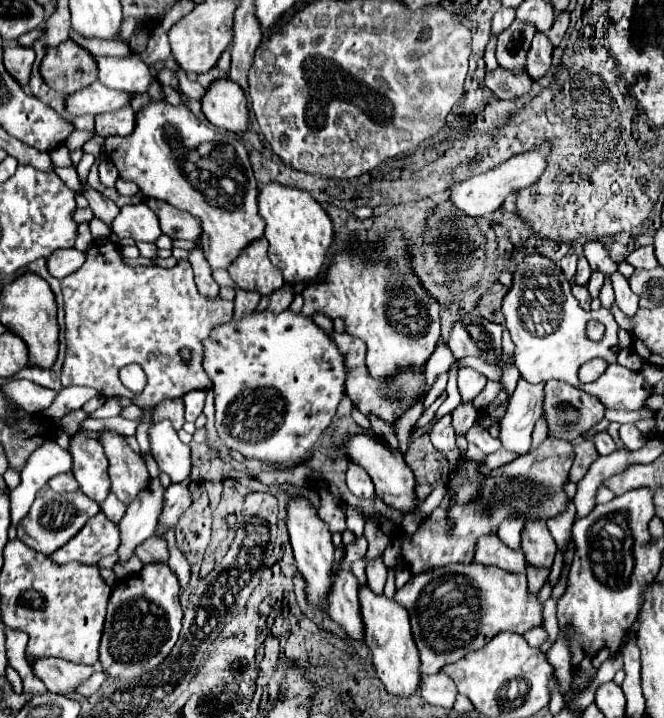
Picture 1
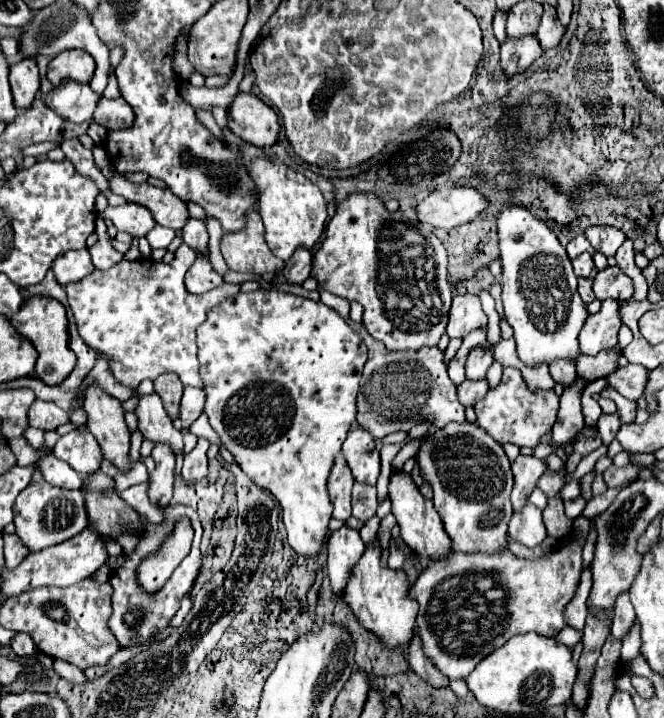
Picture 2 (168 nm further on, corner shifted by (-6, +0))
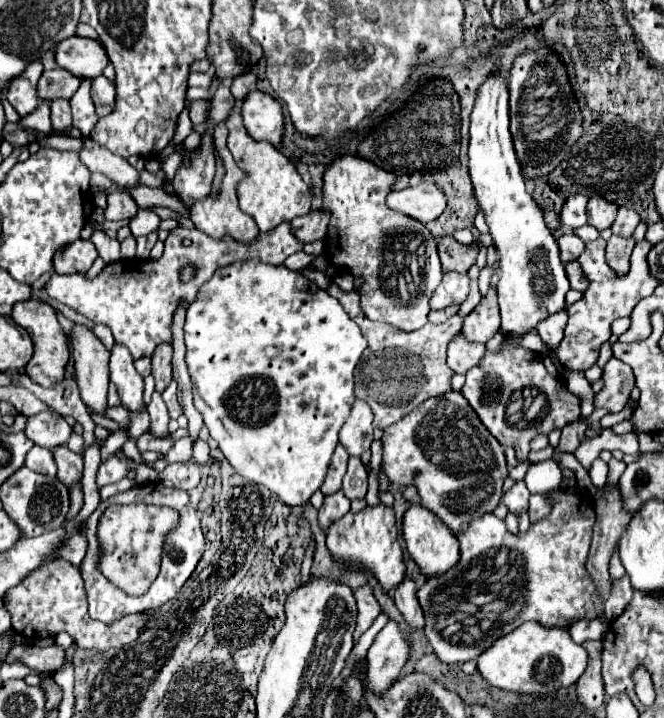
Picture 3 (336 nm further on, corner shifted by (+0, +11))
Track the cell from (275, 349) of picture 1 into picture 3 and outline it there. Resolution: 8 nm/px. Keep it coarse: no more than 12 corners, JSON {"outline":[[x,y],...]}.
{"outline":[[289,268],[187,308],[195,408],[245,480],[321,488],[367,348]]}

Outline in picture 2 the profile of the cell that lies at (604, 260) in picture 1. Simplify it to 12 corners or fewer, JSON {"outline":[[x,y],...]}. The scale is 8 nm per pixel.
{"outline":[[591,225],[585,235],[593,249],[609,255],[625,241],[621,229]]}

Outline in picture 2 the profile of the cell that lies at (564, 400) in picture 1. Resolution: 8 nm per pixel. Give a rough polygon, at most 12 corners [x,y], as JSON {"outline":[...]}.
{"outline":[[573,359],[549,363],[551,377],[563,385],[577,377]]}

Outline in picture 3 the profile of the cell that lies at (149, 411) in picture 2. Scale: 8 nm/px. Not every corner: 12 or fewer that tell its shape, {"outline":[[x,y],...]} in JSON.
{"outline":[[113,346],[109,370],[123,406],[143,412],[145,382],[125,346]]}

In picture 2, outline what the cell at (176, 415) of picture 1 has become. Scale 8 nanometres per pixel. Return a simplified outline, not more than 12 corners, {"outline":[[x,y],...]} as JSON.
{"outline":[[163,373],[153,383],[171,419],[179,417],[183,383],[175,373]]}

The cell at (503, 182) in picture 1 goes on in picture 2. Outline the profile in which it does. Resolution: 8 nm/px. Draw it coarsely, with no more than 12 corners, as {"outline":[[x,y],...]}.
{"outline":[[447,185],[417,207],[419,223],[453,229],[487,207],[469,187]]}

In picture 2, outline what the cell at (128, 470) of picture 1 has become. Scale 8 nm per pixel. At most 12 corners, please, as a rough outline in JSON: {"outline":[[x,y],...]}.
{"outline":[[99,385],[83,393],[85,427],[121,473],[131,433],[121,403]]}

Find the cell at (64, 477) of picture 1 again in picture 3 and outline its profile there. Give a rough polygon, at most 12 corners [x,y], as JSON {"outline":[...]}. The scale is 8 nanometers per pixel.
{"outline":[[37,448],[27,454],[25,466],[45,476],[57,476],[51,450]]}

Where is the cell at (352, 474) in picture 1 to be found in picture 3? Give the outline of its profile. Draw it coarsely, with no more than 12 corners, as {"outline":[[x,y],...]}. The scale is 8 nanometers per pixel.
{"outline":[[363,400],[339,432],[349,456],[373,442],[373,412]]}

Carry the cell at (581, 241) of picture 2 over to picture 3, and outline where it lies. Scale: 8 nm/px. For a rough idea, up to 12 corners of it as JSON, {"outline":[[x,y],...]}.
{"outline":[[569,196],[561,222],[567,230],[587,224],[587,196]]}

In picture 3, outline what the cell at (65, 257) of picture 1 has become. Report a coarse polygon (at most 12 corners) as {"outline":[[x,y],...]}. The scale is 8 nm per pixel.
{"outline":[[91,240],[53,256],[57,274],[87,272],[97,258]]}

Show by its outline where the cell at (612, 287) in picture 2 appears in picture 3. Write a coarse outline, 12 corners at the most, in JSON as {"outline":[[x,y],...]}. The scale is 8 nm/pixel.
{"outline":[[611,236],[605,258],[617,276],[629,272],[635,240]]}

